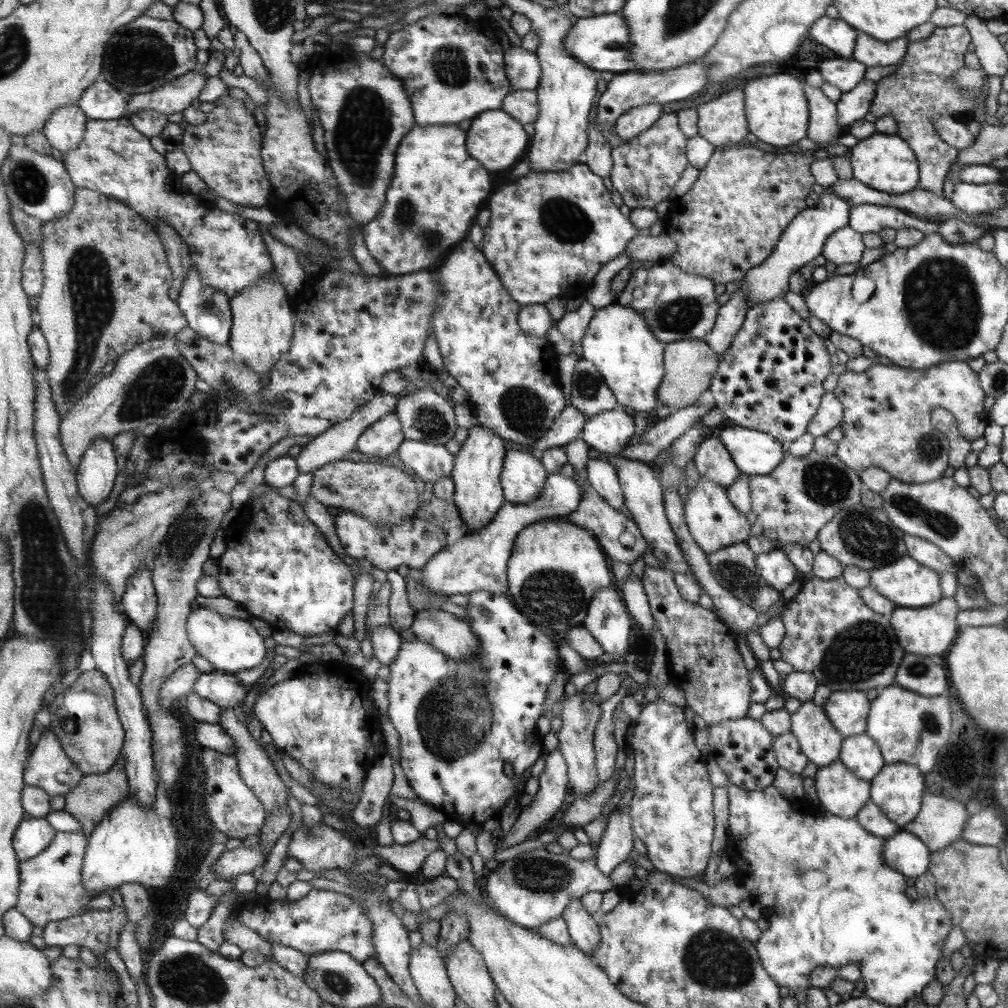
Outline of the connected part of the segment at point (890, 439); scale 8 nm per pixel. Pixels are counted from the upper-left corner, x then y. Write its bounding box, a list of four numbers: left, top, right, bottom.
[832,360,988,483]

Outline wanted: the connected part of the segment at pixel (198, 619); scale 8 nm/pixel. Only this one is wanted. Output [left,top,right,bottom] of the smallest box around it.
[186,606,265,675]

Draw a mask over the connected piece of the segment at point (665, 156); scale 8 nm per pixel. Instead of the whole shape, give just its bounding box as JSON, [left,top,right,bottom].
[610,114,687,210]

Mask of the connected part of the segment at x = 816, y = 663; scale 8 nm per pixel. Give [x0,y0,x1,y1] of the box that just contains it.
[776,576,903,692]

